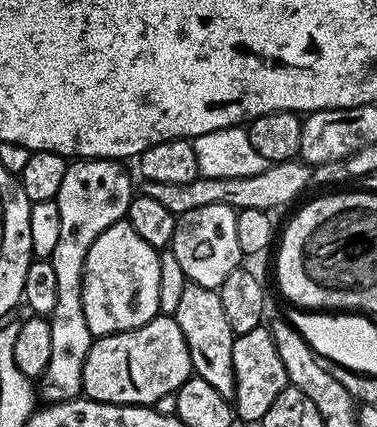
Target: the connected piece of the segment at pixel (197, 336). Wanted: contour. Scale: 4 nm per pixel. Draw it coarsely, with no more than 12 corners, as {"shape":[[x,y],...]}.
{"shape":[[187,282],[173,312],[193,375],[234,395],[224,302]]}

